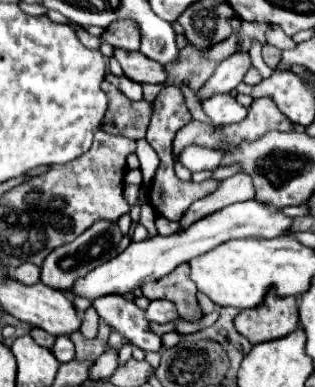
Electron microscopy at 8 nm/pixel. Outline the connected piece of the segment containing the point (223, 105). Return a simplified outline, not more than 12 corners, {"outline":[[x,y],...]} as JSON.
{"outline":[[231,94],[205,100],[215,126],[237,124],[247,116]]}

